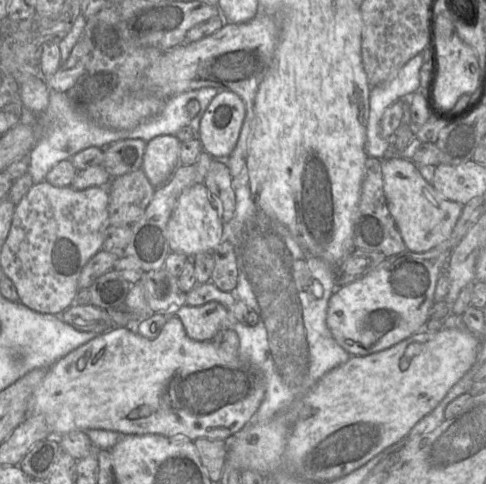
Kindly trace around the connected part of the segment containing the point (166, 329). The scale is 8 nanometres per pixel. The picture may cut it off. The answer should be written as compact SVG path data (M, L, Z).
M173 317L163 326L160 334L153 340L149 340L127 327L117 327L99 334L91 341L59 359L49 368L46 376L32 395L28 415L43 415L51 435L56 438L71 431L103 429L119 432L123 435L158 434L166 437L187 437L193 441L198 438L207 438L229 442L233 435L250 423L264 398L265 390L265 378L260 369L248 361L240 359L237 354L228 354L213 340L194 341L190 339L181 320Z

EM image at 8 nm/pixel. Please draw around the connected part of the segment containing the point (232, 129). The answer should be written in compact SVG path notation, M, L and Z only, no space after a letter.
M230 90L218 93L200 122L198 138L213 159L225 161L233 152L245 118L242 99Z

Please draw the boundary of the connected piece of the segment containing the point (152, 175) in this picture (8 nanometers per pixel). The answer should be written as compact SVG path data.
M162 135L146 144L142 170L154 188L166 183L180 164L181 142L172 135Z

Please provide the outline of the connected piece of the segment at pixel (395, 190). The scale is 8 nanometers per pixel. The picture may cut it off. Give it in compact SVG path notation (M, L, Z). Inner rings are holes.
M389 155L382 160L382 173L388 209L409 252L427 252L449 238L463 205L447 200L427 183L412 160Z

